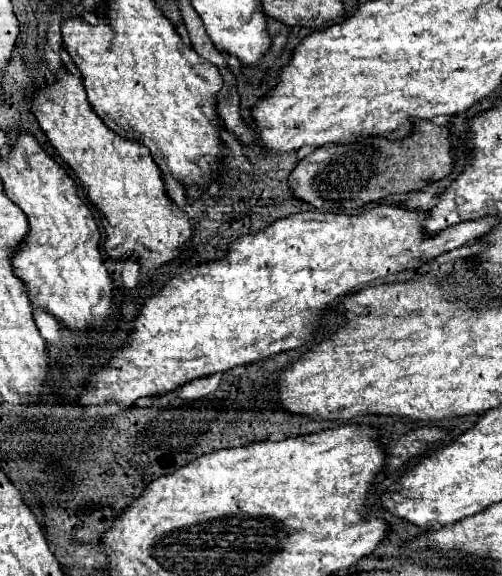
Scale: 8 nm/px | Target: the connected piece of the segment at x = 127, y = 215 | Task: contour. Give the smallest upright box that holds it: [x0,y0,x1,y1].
[32,71,192,271]

